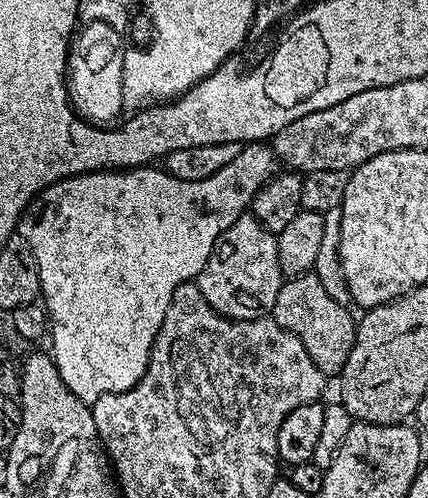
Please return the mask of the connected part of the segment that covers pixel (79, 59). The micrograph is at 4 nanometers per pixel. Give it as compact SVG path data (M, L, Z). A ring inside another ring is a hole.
M81 20L69 41L69 102L81 119L106 128L118 128L133 119L125 105L125 62L117 28L107 20Z

